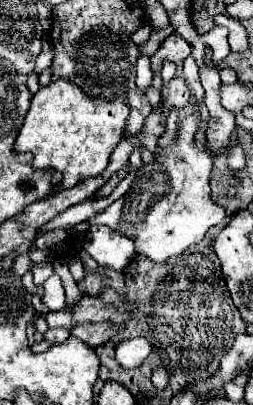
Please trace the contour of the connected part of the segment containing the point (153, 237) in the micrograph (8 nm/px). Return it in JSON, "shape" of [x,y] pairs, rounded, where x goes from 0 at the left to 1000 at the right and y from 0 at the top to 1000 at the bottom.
{"shape":[[[775,281],[735,286],[704,306],[688,356],[617,360],[601,405],[577,405],[538,425],[506,474],[474,494],[458,494],[443,509],[427,509],[403,528],[372,533],[372,543],[403,543],[403,558],[451,563],[474,578],[490,578],[498,588],[514,588],[530,598],[538,627],[569,627],[601,647],[648,647],[680,632],[719,627],[735,612],[783,602],[838,558],[862,558],[893,538],[893,523],[877,514],[862,514],[854,499],[830,499],[822,444],[830,444],[846,380],[830,375],[830,365],[814,356],[798,356],[798,360],[775,356],[767,336],[791,316],[798,316],[798,291],[791,286],[775,286]]]}

